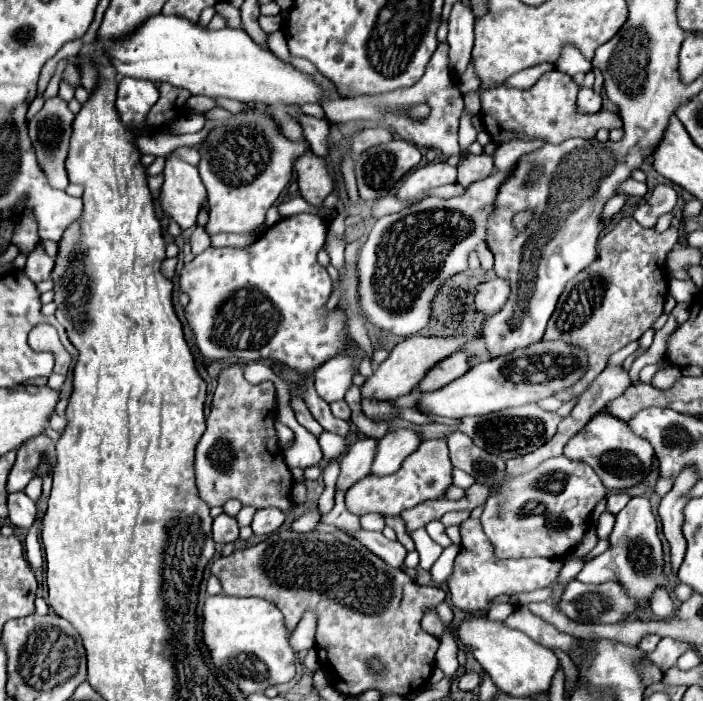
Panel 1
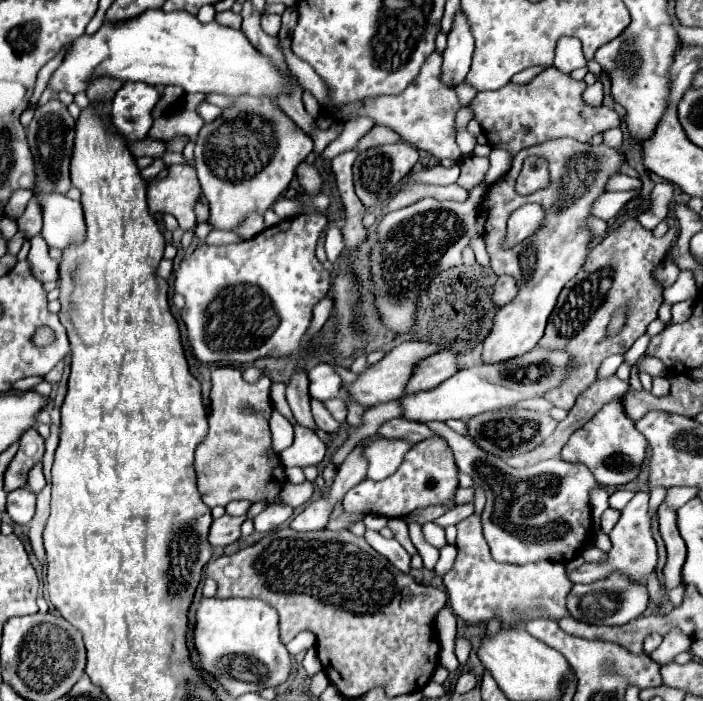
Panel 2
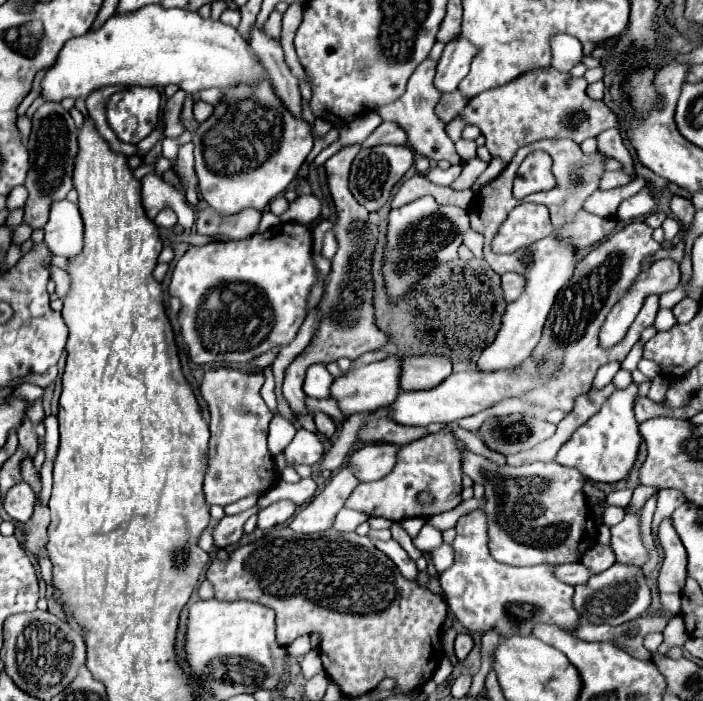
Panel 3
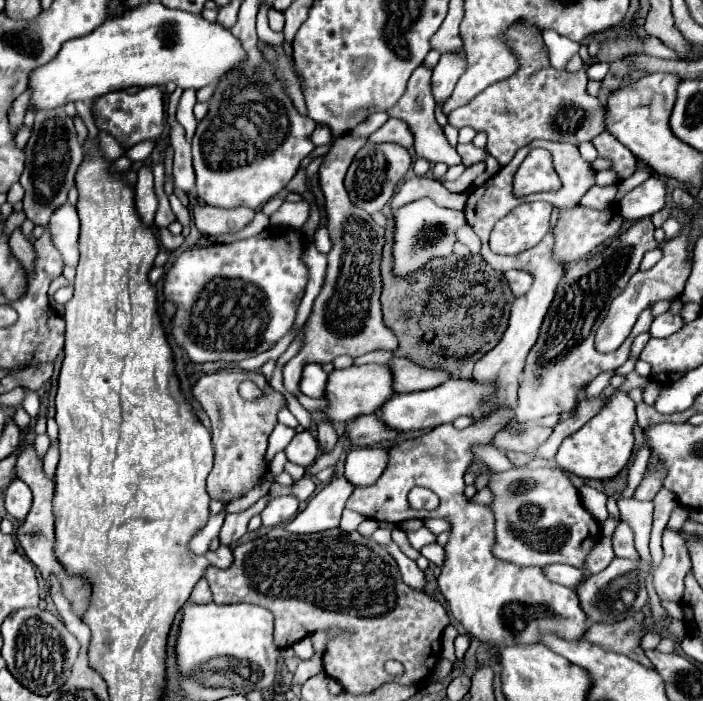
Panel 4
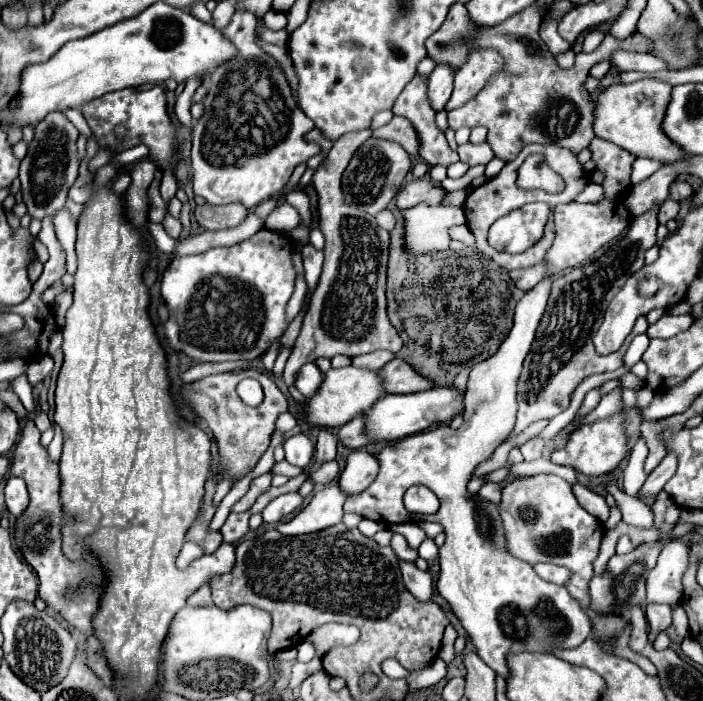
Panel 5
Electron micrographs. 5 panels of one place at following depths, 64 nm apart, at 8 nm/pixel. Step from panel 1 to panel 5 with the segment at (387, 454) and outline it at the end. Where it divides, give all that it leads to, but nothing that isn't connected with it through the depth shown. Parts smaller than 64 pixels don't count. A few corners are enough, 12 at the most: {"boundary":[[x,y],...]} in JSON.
{"boundary":[[352,450],[340,488],[352,496],[366,490],[380,464],[366,450]]}

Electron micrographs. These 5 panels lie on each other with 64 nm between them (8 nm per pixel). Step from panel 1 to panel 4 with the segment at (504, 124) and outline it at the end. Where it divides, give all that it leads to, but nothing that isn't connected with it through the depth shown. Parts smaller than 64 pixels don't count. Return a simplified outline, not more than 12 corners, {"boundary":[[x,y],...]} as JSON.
{"boundary":[[506,36],[520,70],[448,115],[486,132],[506,166],[542,138],[578,146],[606,130],[586,70],[552,68],[542,36]]}

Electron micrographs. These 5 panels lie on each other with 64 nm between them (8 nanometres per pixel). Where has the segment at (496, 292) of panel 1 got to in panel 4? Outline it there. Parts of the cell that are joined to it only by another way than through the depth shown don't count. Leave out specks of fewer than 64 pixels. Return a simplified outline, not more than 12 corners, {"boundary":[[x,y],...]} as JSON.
{"boundary":[[510,270],[504,274],[516,298],[524,296],[532,284],[528,272]]}

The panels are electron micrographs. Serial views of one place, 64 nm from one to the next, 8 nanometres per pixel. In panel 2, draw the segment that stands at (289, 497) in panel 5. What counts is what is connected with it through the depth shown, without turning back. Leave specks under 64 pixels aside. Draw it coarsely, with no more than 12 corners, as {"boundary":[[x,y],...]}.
{"boundary":[[270,504],[254,518],[256,532],[270,532],[292,516],[288,504]]}

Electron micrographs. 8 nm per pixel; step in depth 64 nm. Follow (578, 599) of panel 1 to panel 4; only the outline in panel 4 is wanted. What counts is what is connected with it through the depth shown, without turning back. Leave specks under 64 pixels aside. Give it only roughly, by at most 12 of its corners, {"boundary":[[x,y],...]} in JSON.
{"boundary":[[614,558],[576,586],[590,622],[648,604],[644,560]]}

